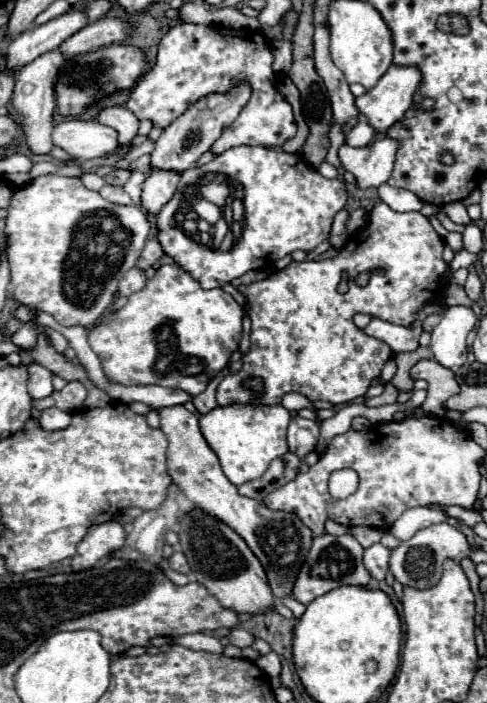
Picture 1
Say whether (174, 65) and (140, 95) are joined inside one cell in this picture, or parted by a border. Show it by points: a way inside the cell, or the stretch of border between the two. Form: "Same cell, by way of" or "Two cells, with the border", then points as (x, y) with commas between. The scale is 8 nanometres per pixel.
Same cell, by way of (157, 79)

